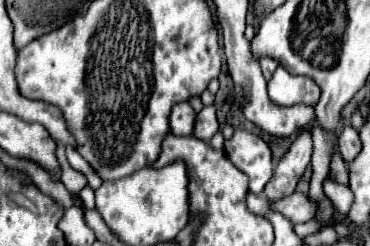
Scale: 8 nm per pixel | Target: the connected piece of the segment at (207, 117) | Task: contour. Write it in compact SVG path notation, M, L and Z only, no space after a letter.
M204 107L198 115L196 115L196 127L194 127L194 135L202 141L210 141L210 137L218 131L218 119L216 119L216 109L214 107Z

